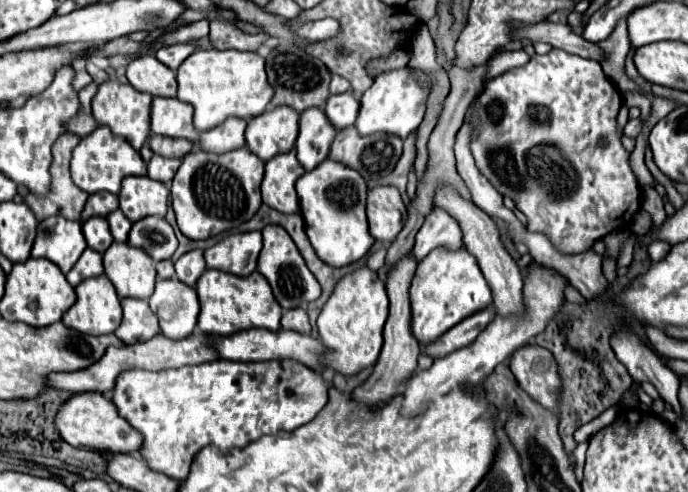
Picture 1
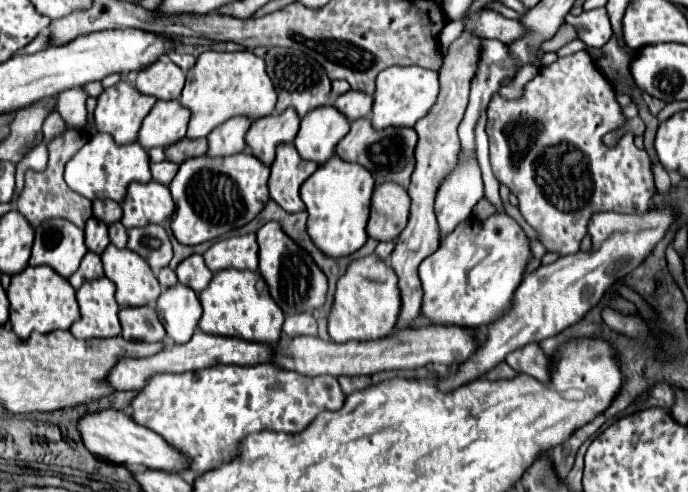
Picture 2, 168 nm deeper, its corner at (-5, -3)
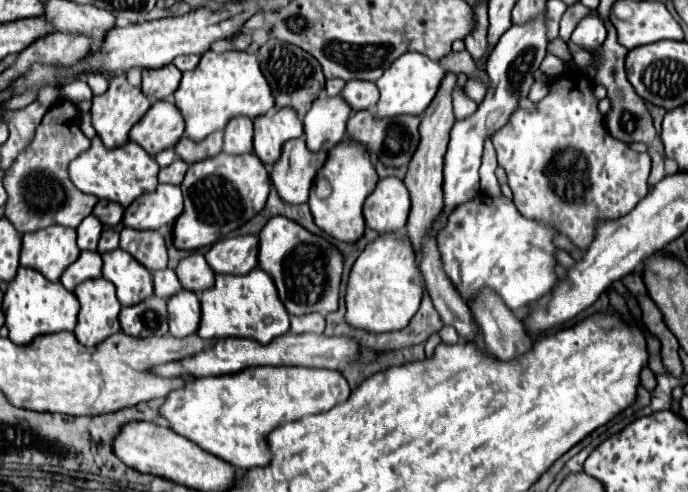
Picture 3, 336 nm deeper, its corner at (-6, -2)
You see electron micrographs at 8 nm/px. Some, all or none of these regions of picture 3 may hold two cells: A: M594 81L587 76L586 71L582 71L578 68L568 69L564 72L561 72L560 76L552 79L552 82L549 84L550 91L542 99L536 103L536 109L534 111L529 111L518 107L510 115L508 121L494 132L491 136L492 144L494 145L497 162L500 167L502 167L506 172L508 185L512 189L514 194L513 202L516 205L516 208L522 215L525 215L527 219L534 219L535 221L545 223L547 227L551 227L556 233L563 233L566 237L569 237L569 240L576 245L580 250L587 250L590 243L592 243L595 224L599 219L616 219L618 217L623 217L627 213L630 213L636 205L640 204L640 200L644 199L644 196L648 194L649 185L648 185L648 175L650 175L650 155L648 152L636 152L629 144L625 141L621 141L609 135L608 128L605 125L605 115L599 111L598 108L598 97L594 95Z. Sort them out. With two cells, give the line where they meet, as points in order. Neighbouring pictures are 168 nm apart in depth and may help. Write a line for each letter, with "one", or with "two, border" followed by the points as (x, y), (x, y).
A: one

